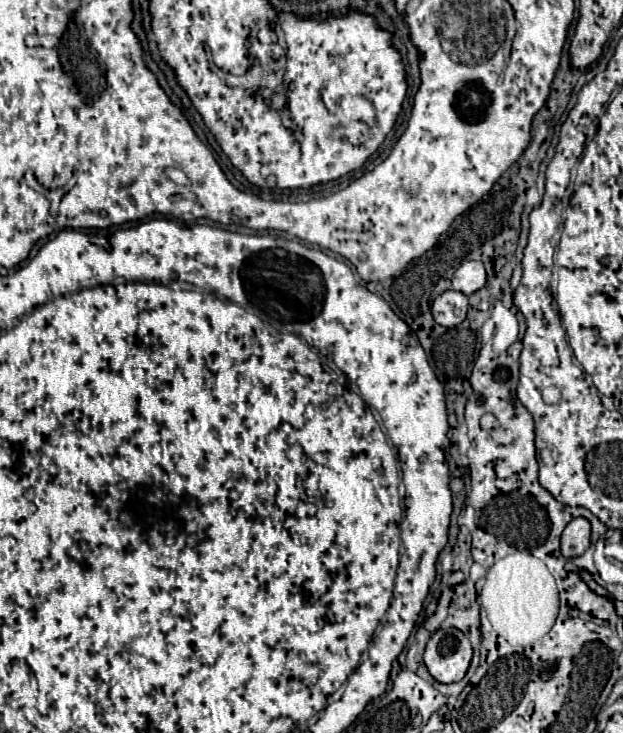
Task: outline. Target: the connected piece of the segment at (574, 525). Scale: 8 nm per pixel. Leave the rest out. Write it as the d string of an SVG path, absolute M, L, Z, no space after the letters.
M587 518L571 520L561 534L561 554L565 558L581 556L589 548L589 538L591 538L589 520Z

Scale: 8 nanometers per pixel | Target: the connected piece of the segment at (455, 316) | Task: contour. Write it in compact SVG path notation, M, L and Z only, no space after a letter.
M447 290L433 300L431 312L435 322L441 326L459 326L467 316L467 296L457 290Z

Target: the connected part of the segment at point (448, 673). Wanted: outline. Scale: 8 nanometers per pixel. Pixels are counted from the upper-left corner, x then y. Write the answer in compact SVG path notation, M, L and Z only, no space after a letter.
M439 628L427 642L423 662L437 682L459 682L470 666L471 642L457 628Z

